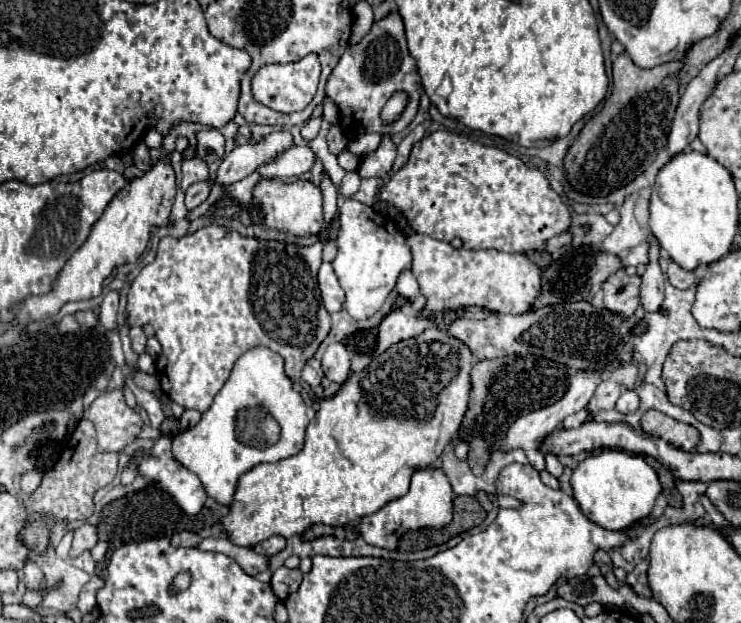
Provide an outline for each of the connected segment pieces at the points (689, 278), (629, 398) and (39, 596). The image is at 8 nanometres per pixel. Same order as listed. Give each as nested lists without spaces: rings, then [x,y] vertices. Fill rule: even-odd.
[[[668,262],[668,280],[670,280],[670,284],[672,286],[676,286],[676,288],[688,288],[688,286],[692,286],[692,282],[696,282],[696,276],[694,276],[694,272],[690,272],[690,270],[684,270],[684,268],[680,268],[676,262]]]
[[[626,390],[616,402],[616,410],[622,414],[634,414],[638,406],[640,406],[640,396],[636,394],[636,390]]]
[[[40,588],[40,590],[28,590],[28,592],[24,594],[24,604],[26,604],[26,606],[38,606],[38,604],[44,600],[46,594],[48,594],[46,588]]]

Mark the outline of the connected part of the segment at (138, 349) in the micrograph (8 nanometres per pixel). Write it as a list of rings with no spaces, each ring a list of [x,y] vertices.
[[[130,328],[130,338],[132,338],[132,350],[136,354],[144,354],[146,352],[146,334],[142,332],[142,328]]]

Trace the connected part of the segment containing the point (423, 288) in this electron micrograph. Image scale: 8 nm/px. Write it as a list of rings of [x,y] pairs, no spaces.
[[[426,234],[408,236],[408,246],[414,256],[414,276],[420,284],[420,292],[426,296],[422,316],[454,310],[458,306],[482,306],[492,312],[522,314],[532,308],[540,290],[540,268],[524,254],[468,248],[456,250],[448,242]]]

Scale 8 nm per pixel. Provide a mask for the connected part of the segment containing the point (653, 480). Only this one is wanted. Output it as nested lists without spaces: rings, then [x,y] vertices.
[[[604,448],[600,454],[584,458],[570,478],[574,500],[578,502],[582,514],[606,530],[624,530],[636,520],[648,516],[660,494],[658,474],[646,460],[638,454],[628,454],[624,450]]]

